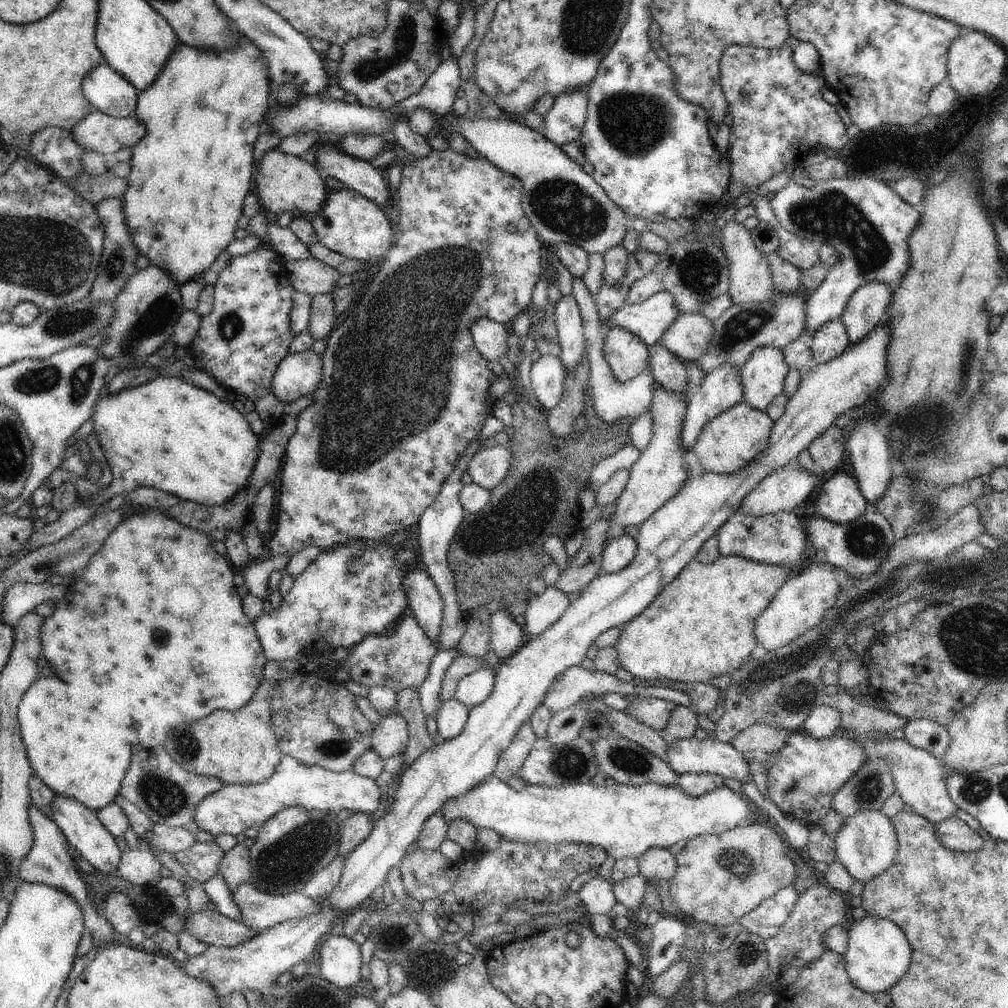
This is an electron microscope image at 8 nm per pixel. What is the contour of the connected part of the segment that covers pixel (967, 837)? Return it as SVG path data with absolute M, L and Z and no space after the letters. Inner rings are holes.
M950 817L934 825L939 841L951 851L973 853L979 851L985 841L958 817Z

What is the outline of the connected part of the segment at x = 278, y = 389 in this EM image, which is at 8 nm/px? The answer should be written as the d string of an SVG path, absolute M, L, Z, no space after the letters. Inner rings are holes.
M290 353L276 369L271 390L283 404L291 405L313 393L323 377L323 360L314 353Z

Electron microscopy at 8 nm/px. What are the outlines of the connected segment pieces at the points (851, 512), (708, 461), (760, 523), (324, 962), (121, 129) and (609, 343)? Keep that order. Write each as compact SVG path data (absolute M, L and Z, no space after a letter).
M831 473L821 484L820 496L816 498L816 514L835 523L849 523L866 510L867 502L862 496L858 479L846 473Z
M742 401L709 420L702 427L692 450L705 472L735 473L757 459L767 447L773 426L773 420L766 411Z
M738 511L717 530L716 536L722 556L738 555L761 563L786 565L792 575L799 571L797 566L809 541L802 519L793 511L780 511L761 517Z
M346 936L326 938L318 950L320 976L334 986L348 988L360 982L362 957L360 947Z
M92 110L79 123L76 123L71 128L71 135L76 141L76 144L84 151L92 151L93 153L100 153L109 157L114 156L118 150L124 148L132 149L138 140L144 134L144 126L136 120L135 112L124 118L116 118L108 116L106 113Z
M615 326L609 330L604 343L603 357L615 379L626 382L648 371L649 346L637 334Z

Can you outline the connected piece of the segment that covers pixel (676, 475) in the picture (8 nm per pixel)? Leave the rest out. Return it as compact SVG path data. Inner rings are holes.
M662 385L655 388L653 401L649 408L653 417L652 438L649 445L640 453L638 460L631 466L626 488L612 507L614 514L612 514L612 520L608 520L611 529L605 546L610 540L624 534L626 526L641 525L648 520L654 512L679 493L690 477L686 463L687 450L683 447L681 439L688 405L686 391L683 393L669 391Z

